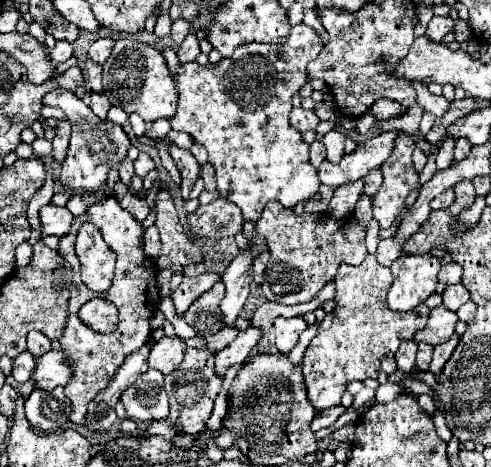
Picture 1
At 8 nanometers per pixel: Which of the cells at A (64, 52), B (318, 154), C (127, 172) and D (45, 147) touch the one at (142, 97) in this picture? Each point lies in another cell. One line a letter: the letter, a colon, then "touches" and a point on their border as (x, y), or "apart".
A: apart
B: apart
C: apart
D: apart

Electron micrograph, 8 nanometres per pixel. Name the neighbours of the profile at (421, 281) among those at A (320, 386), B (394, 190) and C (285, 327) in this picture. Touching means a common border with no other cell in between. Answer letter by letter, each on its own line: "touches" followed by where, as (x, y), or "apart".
A: touches (387, 295)
B: apart
C: apart

